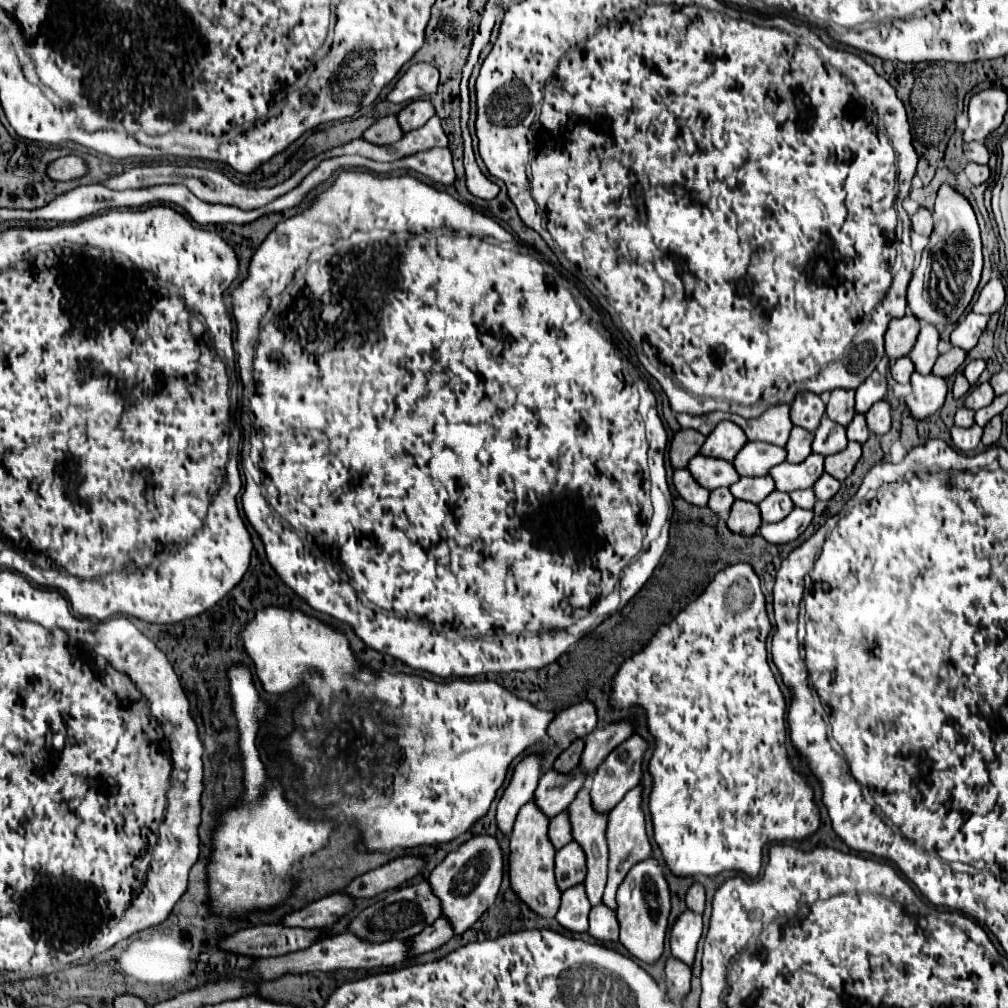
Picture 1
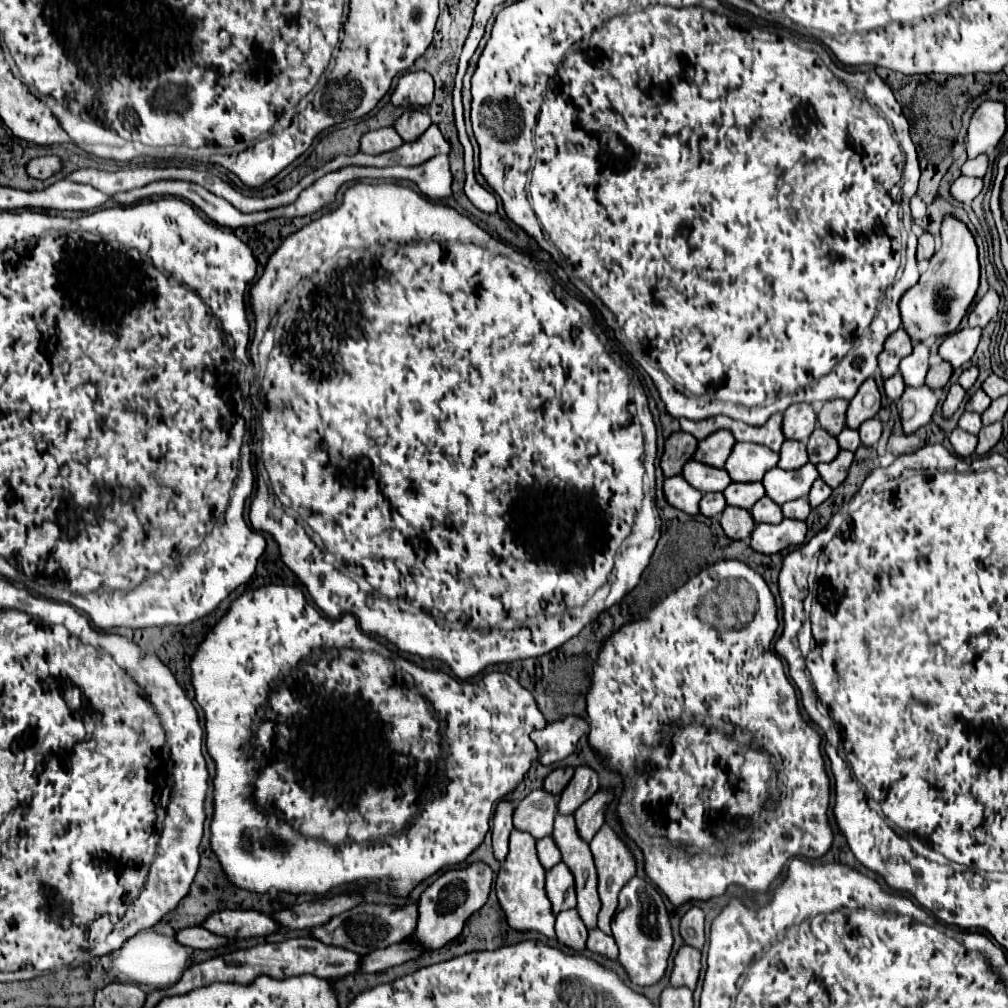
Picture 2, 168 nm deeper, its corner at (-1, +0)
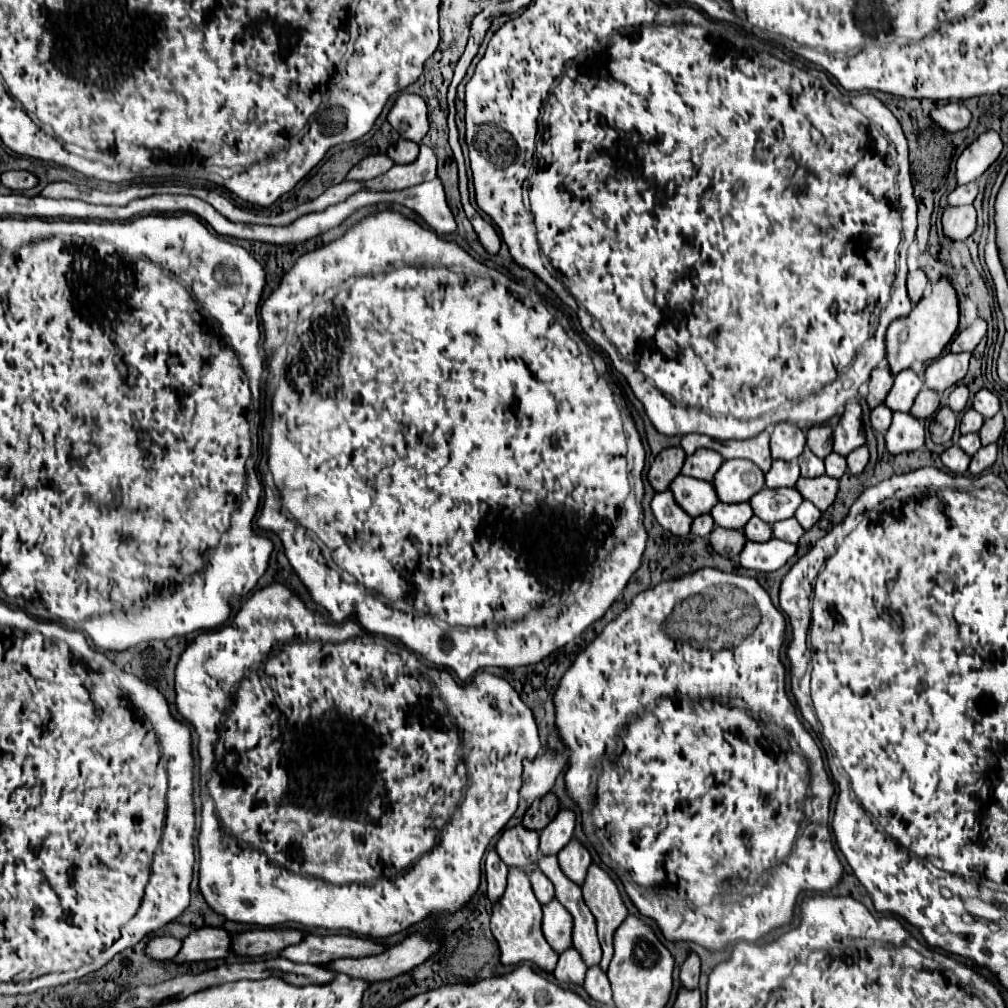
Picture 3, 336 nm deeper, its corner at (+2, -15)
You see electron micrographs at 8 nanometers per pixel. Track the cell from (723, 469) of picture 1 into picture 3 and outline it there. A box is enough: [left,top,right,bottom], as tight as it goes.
[669,475,719,517]

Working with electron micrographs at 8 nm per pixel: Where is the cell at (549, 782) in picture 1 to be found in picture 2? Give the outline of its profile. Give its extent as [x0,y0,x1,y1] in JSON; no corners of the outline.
[514,788,558,840]

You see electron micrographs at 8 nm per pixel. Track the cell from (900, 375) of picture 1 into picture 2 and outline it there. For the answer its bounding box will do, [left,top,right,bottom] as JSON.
[884,372,904,402]

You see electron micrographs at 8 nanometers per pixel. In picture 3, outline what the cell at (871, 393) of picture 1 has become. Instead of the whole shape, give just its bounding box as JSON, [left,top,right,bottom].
[833,405,865,457]

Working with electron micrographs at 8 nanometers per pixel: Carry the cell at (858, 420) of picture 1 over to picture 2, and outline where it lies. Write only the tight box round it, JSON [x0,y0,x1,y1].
[838,428,860,452]

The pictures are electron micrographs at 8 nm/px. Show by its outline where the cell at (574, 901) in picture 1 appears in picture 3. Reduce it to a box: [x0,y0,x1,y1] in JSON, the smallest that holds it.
[555,947,587,985]

